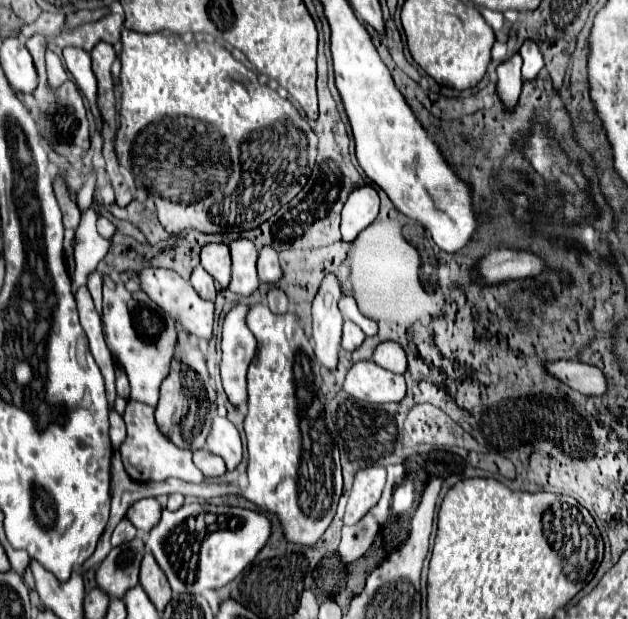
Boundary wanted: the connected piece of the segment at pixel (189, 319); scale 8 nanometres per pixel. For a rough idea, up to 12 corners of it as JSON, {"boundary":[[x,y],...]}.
{"boundary":[[145,267],[139,289],[199,339],[211,339],[213,303],[179,273]]}

